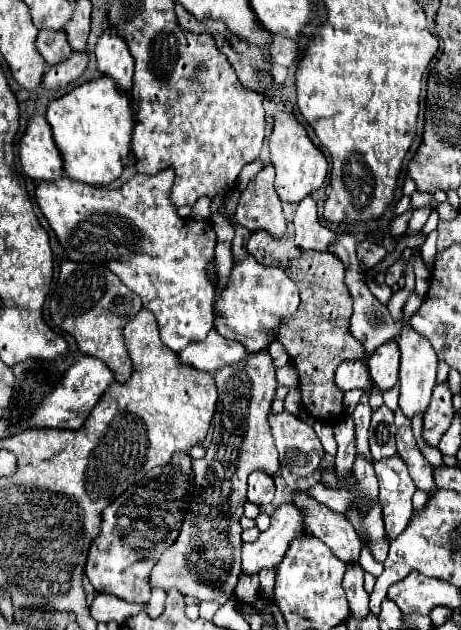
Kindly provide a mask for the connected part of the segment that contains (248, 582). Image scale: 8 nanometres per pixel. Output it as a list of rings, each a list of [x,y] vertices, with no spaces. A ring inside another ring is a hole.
[[[242,574],[240,580],[238,580],[238,586],[236,586],[236,596],[238,596],[238,600],[252,604],[258,612],[264,610],[260,598],[258,598],[258,576]]]

